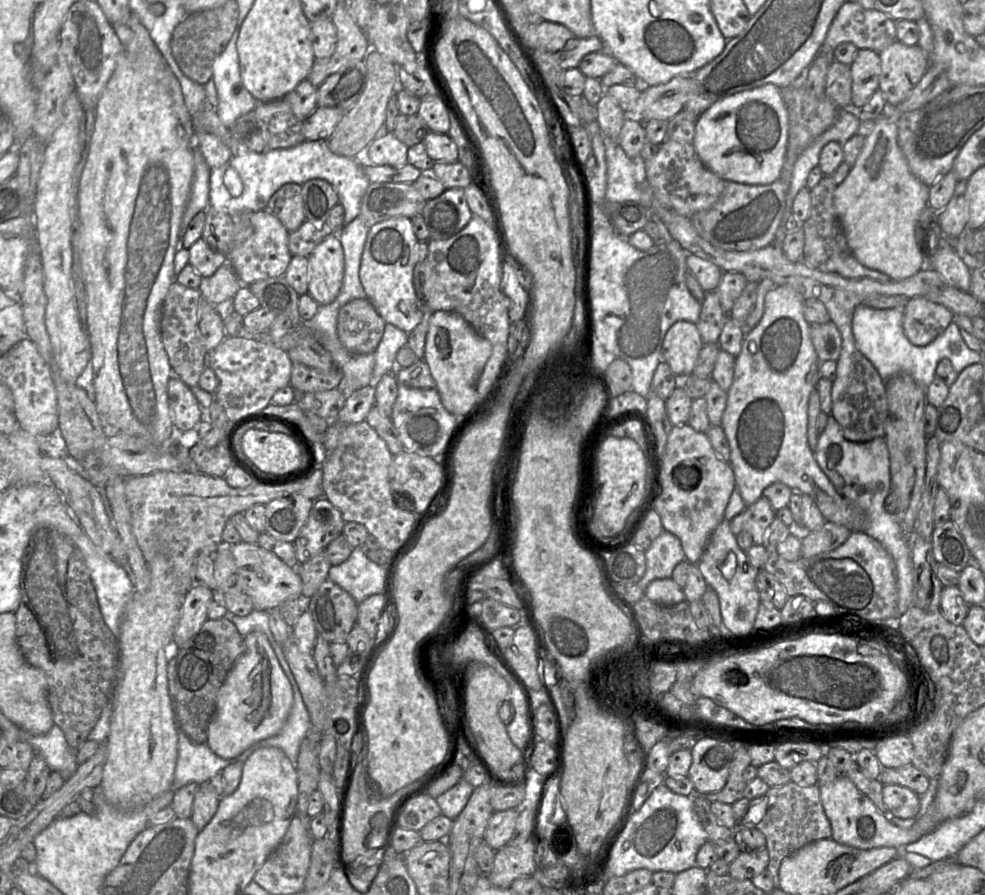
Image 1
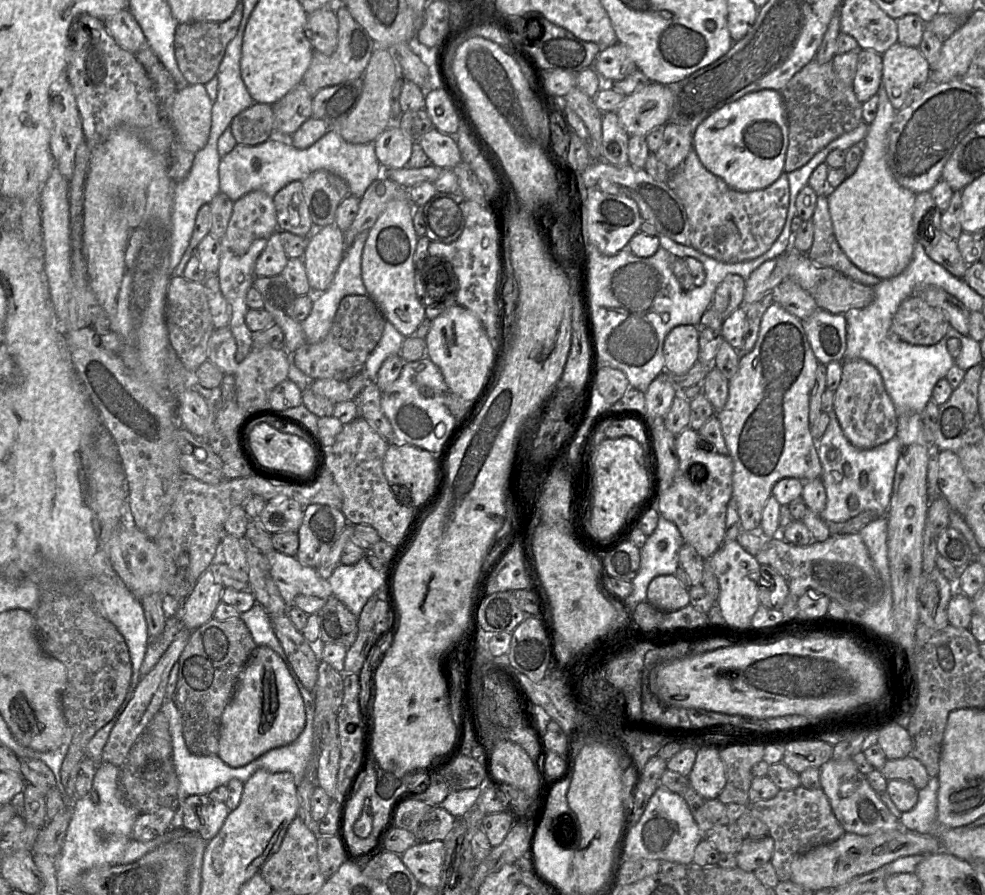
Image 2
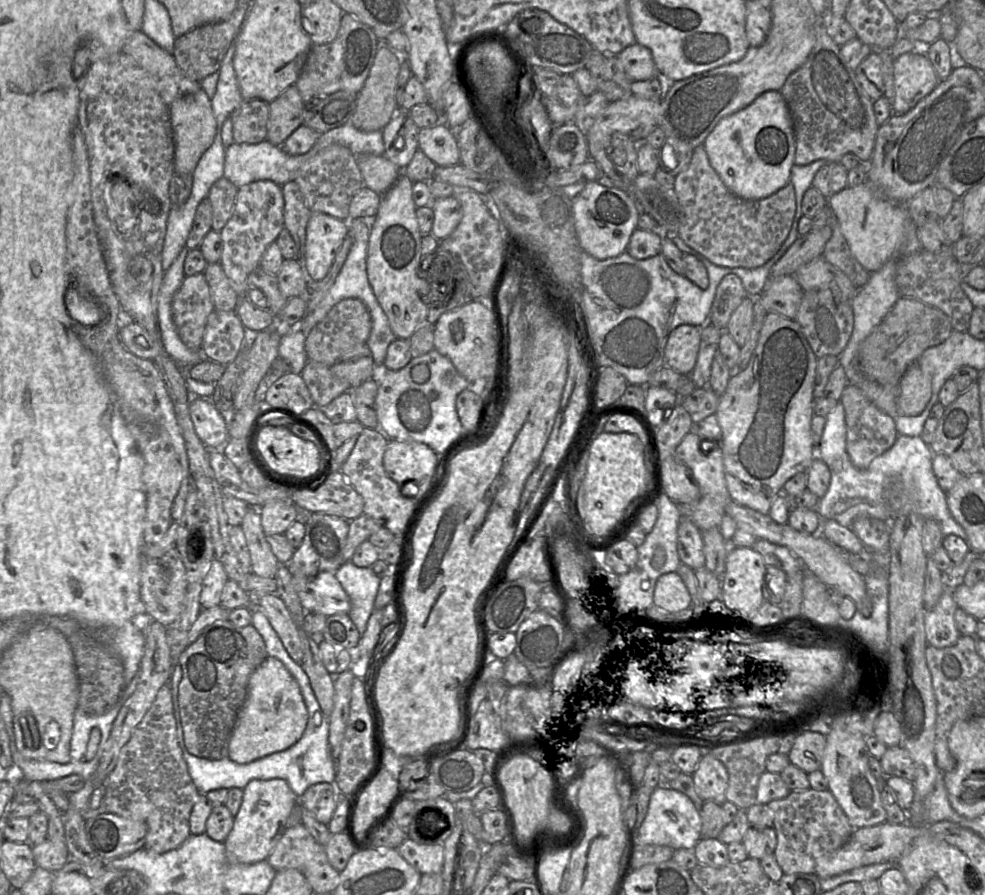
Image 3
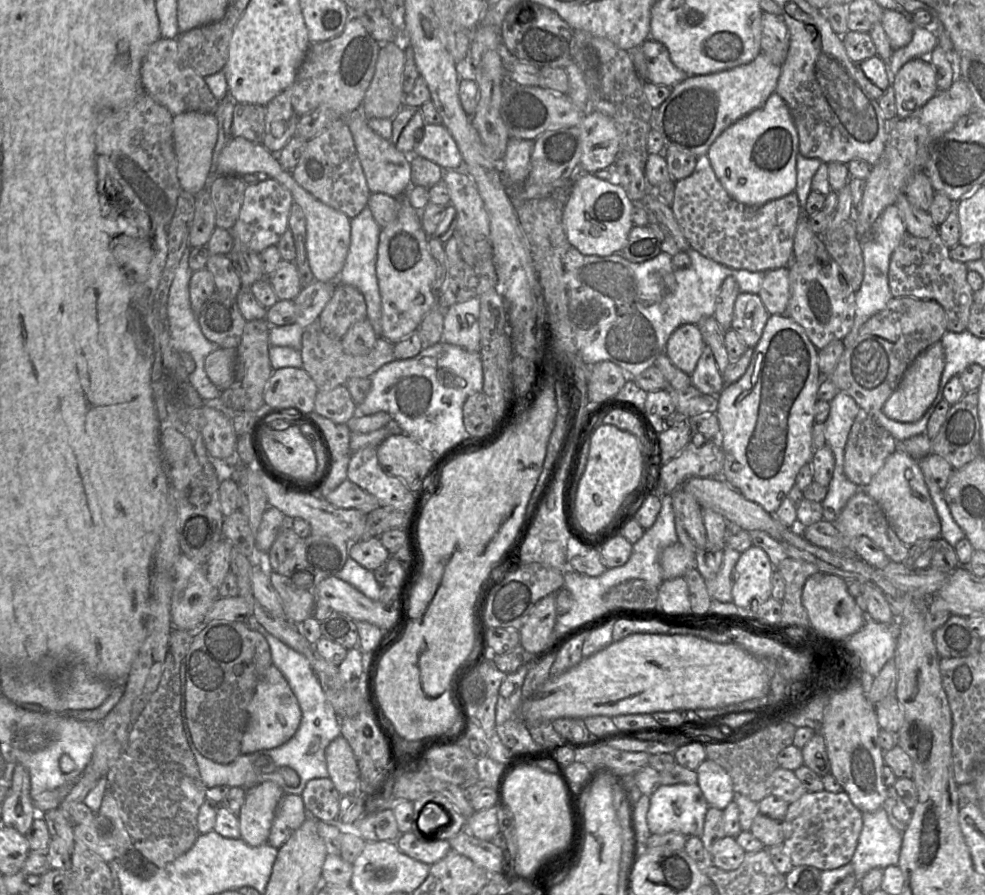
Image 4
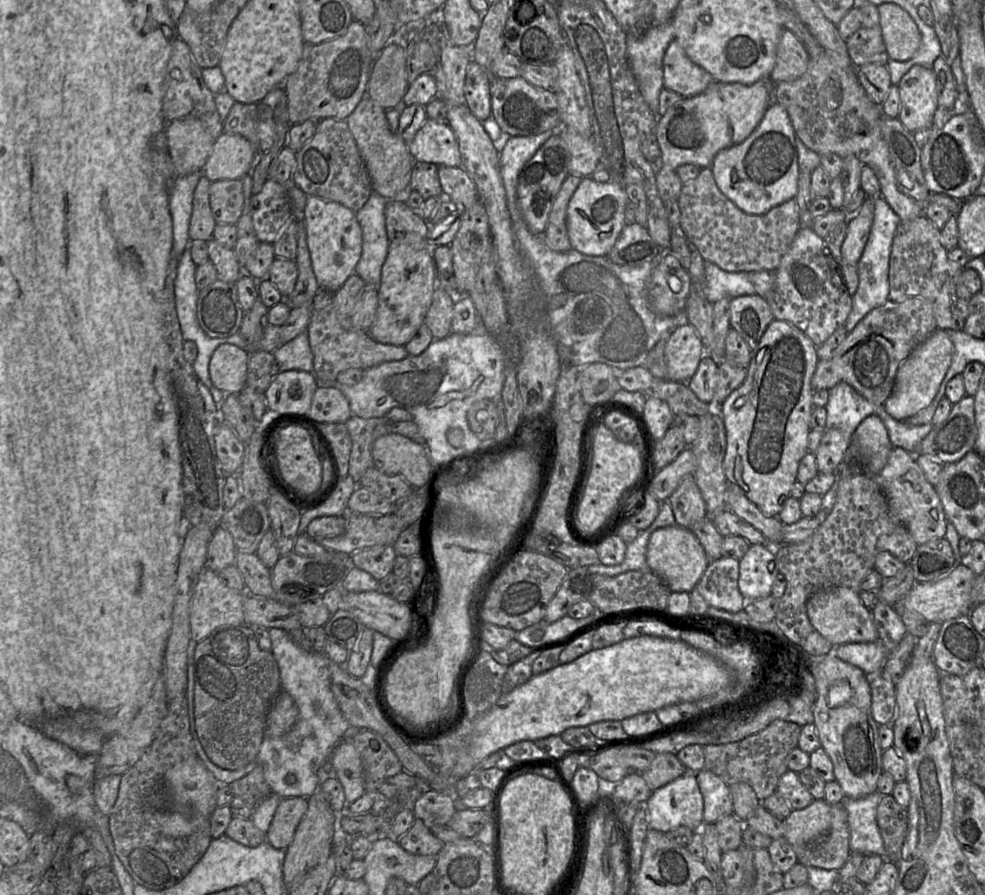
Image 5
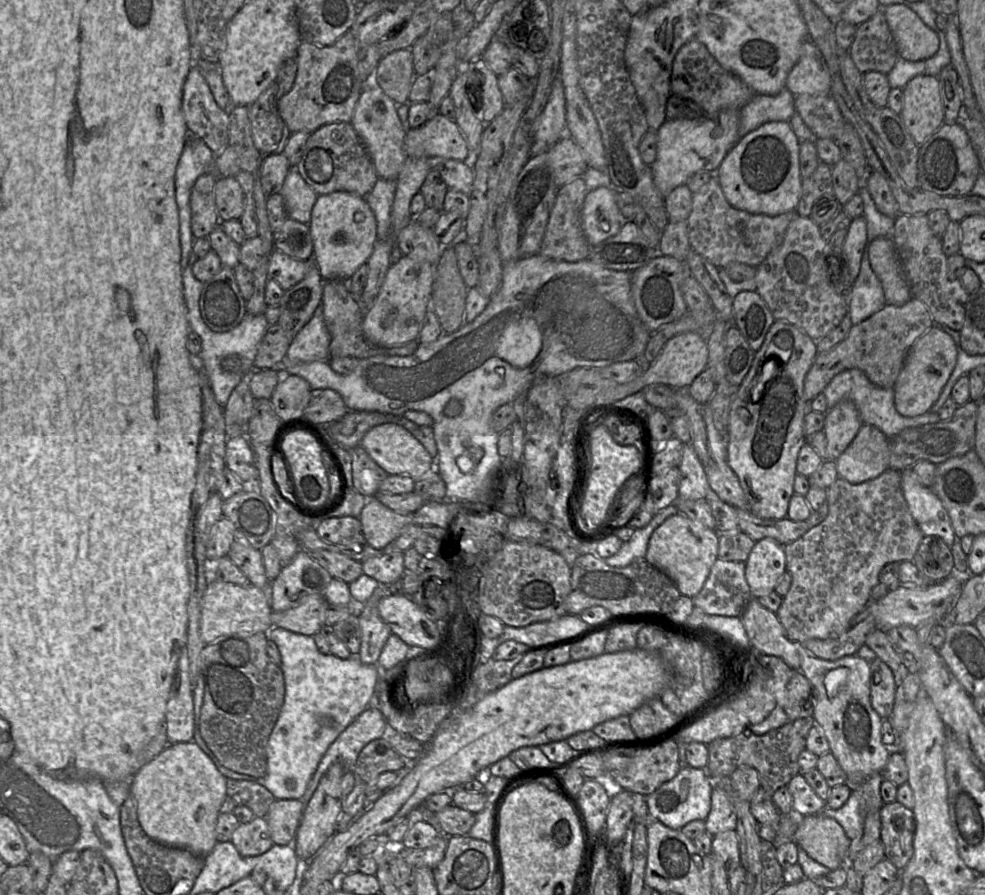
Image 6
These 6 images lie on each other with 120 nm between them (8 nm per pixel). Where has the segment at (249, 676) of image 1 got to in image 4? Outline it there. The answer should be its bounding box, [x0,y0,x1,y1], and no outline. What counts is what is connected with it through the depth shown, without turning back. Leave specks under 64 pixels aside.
[241,664,302,754]

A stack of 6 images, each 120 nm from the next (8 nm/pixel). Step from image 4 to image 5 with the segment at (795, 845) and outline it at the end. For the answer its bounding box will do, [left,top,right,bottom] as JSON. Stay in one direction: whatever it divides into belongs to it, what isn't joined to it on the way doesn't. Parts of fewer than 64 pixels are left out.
[793,803,851,870]

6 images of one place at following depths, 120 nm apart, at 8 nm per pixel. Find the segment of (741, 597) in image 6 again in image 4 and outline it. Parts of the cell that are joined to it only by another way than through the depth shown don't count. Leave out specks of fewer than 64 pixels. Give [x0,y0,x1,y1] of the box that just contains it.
[705,546,740,603]

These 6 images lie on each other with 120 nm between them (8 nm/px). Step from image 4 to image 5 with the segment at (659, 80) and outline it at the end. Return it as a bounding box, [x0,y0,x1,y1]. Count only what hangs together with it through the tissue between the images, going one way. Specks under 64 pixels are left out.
[663,39,714,97]

